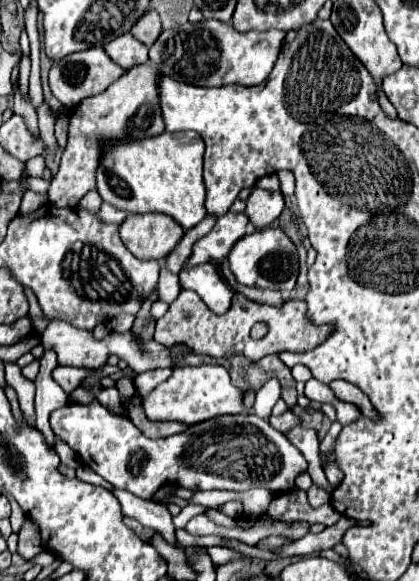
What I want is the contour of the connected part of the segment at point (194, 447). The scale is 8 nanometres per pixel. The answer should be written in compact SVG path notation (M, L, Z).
M94 398L90 404L78 404L78 402L72 404L72 402L68 402L66 406L54 410L54 412L50 414L50 426L52 426L54 434L60 436L60 438L80 456L80 460L82 460L86 466L90 466L96 474L100 474L104 480L108 480L108 482L114 484L116 488L128 490L128 492L132 492L132 494L136 494L136 496L140 496L140 498L150 498L150 496L152 496L160 486L164 486L166 482L174 482L174 484L178 484L178 486L182 486L182 488L188 488L188 490L192 490L192 492L198 492L198 490L236 490L236 492L240 492L240 490L248 490L248 488L260 486L260 488L268 488L272 494L280 494L280 492L294 490L294 488L296 488L294 482L296 482L298 474L302 474L302 472L308 470L308 462L306 462L306 458L302 456L302 452L300 452L282 432L274 430L274 428L268 424L268 420L262 420L262 418L258 418L258 416L254 416L254 414L234 414L234 416L232 416L232 414L226 414L226 416L220 416L220 418L210 418L208 422L198 422L196 426L188 426L188 428L186 428L184 432L180 432L180 434L174 434L174 436L168 436L168 438L156 438L156 440L152 440L152 438L140 434L140 430L132 424L132 420L130 420L128 416L120 416L120 414L110 412L106 406L102 406L102 404Z

